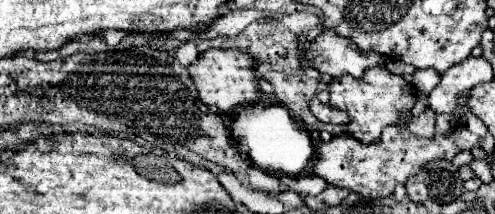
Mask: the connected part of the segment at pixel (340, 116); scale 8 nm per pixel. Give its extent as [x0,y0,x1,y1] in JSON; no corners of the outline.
[310,96,348,124]

